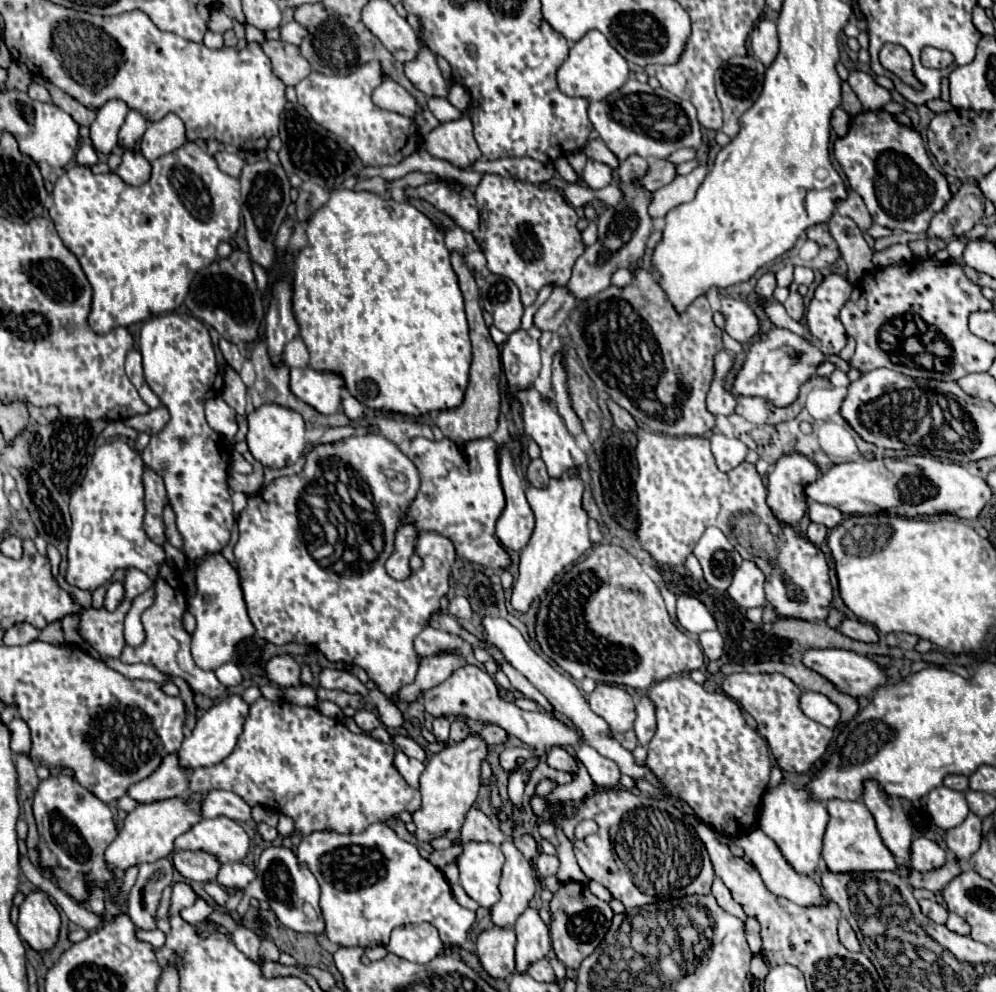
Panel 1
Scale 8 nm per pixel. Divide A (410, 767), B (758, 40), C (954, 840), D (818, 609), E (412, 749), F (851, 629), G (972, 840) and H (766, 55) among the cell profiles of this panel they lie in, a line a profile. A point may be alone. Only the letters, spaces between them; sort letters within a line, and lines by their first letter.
A
B H
C G
D
E
F

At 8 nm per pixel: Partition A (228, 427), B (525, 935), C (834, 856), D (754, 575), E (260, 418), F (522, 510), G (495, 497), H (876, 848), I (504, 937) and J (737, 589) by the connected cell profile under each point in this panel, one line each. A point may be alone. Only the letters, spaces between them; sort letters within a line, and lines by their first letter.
A
B
C H
D J
E
F
G
I

